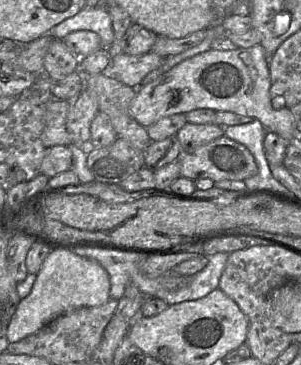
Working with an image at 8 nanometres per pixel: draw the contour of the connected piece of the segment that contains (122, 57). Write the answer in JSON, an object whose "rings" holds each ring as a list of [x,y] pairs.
{"rings":[[[120,52],[111,57],[107,73],[127,86],[138,88],[143,78],[159,68],[163,61],[164,57],[153,52],[143,55],[128,55]]]}

